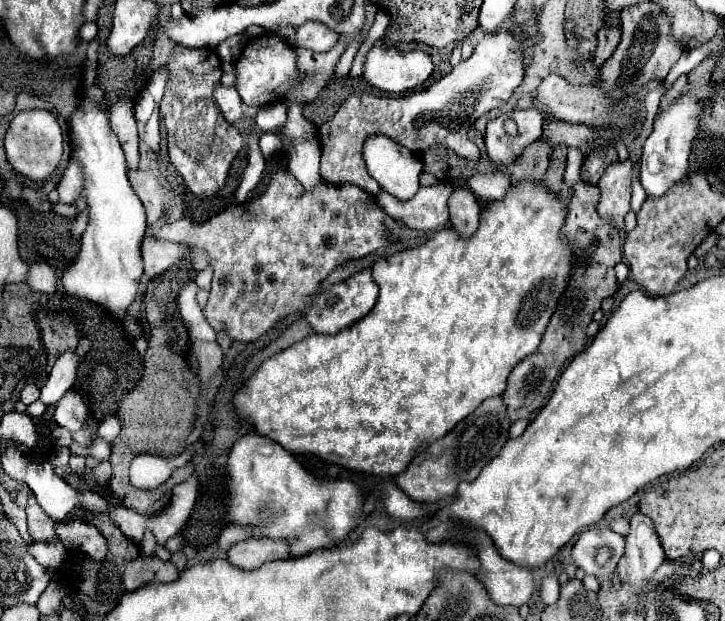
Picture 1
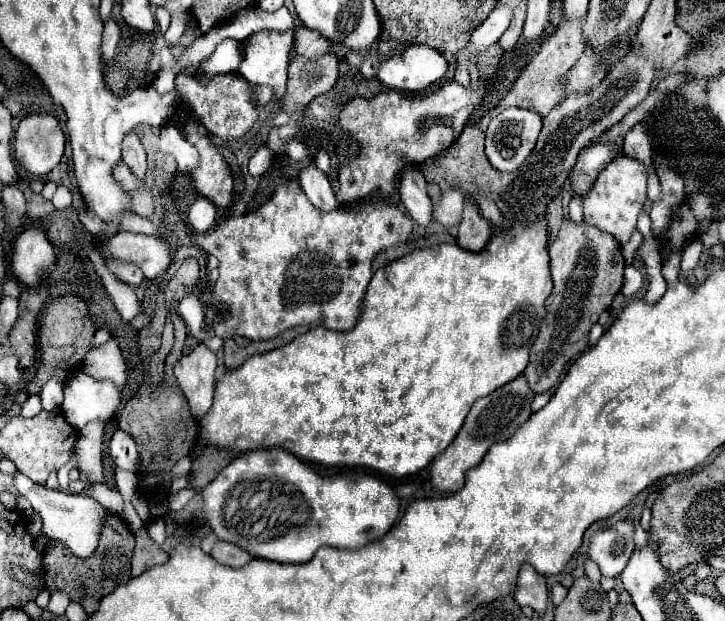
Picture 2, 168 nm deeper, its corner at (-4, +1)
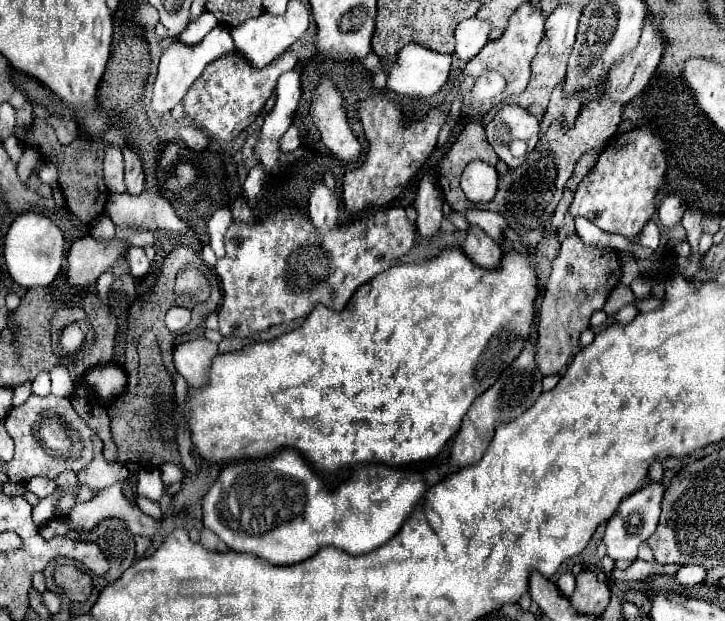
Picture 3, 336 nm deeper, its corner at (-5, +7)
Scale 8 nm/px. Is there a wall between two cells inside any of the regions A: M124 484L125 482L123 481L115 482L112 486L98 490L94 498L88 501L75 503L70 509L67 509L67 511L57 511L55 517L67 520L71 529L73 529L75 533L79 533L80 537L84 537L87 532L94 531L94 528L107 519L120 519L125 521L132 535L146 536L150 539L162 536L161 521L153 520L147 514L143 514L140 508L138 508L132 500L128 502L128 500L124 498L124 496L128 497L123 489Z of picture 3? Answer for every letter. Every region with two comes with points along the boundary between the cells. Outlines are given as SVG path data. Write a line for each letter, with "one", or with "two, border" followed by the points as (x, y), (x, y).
A: one

